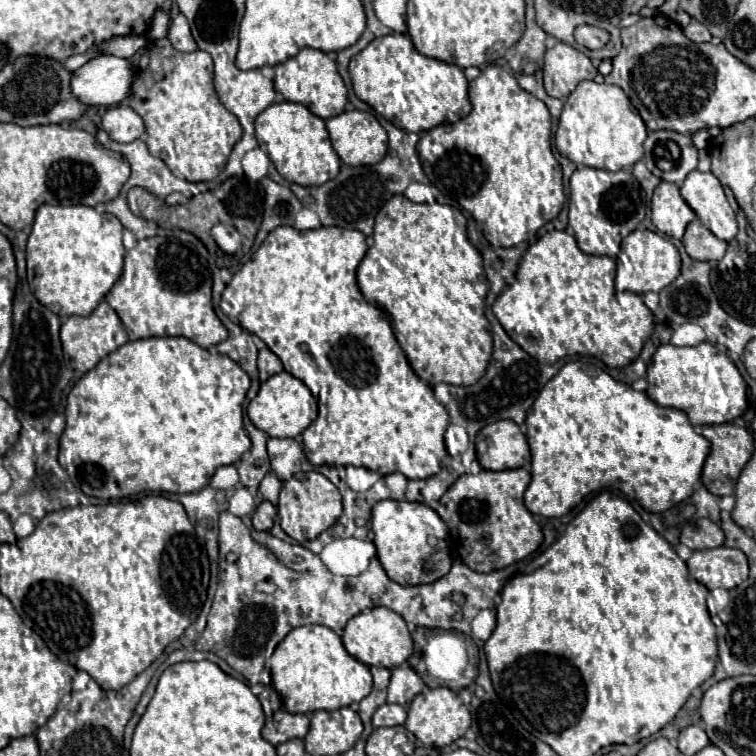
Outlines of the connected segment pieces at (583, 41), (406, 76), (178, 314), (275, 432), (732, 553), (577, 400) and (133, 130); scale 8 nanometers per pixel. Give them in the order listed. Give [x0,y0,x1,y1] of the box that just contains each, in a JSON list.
[[575,25,609,49],[349,33,471,133],[105,231,227,349],[247,371,317,437],[687,547,749,589],[525,361,711,517],[103,103,145,143]]

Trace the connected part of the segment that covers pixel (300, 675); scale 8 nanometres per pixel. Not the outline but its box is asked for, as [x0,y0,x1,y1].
[269,625,373,713]

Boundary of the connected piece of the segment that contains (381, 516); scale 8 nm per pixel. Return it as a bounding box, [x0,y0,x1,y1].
[371,499,451,585]

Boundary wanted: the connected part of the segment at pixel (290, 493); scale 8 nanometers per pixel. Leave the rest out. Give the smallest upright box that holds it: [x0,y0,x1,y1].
[277,471,343,543]

